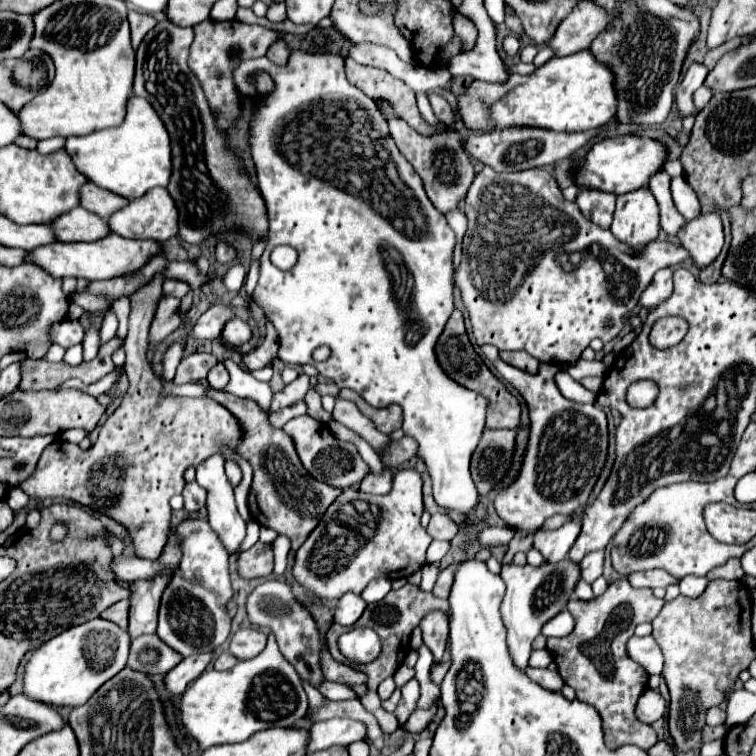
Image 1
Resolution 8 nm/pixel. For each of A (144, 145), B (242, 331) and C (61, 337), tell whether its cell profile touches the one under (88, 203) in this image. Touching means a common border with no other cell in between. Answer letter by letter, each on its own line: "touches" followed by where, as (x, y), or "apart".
A: touches (109, 190)
B: apart
C: apart

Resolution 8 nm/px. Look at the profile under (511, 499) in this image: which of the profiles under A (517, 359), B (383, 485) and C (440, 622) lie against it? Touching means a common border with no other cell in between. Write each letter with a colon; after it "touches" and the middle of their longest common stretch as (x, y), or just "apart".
A: touches (518, 367)
B: apart
C: apart

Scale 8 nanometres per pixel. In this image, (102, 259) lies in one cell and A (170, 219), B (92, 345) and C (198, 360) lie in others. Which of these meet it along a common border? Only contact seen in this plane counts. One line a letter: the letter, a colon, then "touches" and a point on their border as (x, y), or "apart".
A: touches (135, 238)
B: apart
C: apart

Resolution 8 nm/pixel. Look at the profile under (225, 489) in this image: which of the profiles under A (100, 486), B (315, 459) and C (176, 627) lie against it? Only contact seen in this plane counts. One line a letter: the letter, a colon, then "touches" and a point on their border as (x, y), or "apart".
A: touches (205, 459)
B: apart
C: touches (218, 538)

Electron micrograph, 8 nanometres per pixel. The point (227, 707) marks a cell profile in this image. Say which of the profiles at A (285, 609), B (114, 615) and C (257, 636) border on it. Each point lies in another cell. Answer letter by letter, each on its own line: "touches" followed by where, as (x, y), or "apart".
A: touches (283, 655)
B: apart
C: touches (260, 652)

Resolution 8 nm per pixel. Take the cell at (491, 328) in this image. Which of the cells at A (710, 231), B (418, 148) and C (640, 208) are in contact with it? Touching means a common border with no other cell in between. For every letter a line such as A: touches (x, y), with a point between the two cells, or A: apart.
A: touches (683, 248)
B: touches (469, 187)
C: touches (628, 244)

